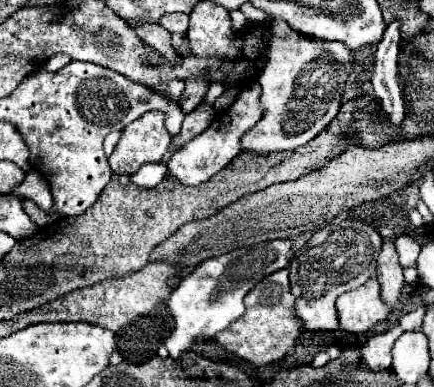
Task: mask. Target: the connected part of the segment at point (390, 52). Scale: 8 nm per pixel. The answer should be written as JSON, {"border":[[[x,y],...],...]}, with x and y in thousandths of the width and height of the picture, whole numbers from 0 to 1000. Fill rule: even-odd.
{"border":[[[906,54],[882,101],[869,111],[864,147],[859,147],[859,199],[855,220],[869,251],[878,251],[882,282],[896,292],[906,328],[919,328],[933,307],[933,261],[924,245],[919,194],[915,194],[915,152],[924,132],[919,101],[919,54]]]}

